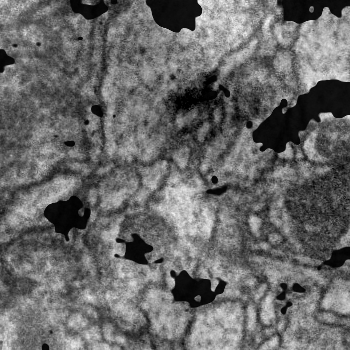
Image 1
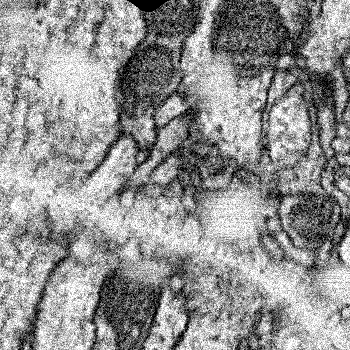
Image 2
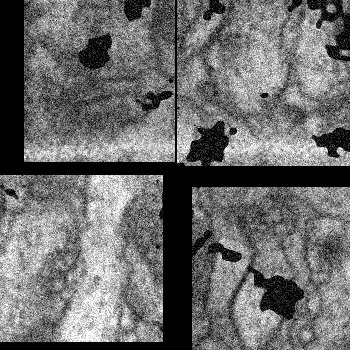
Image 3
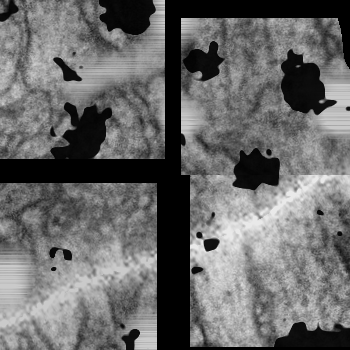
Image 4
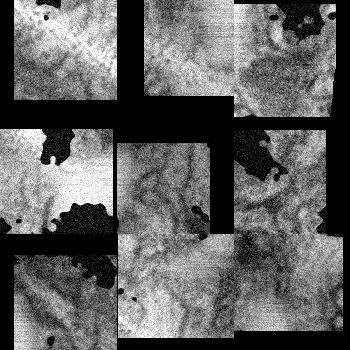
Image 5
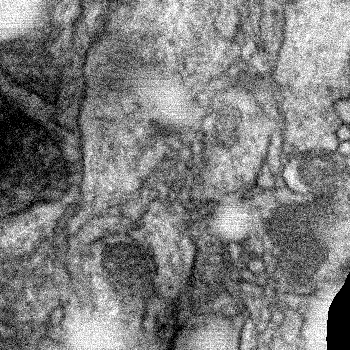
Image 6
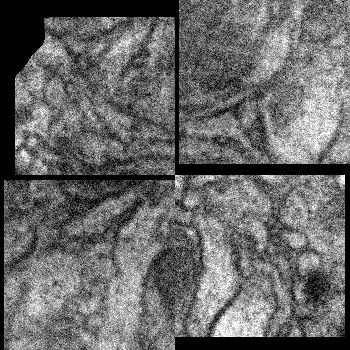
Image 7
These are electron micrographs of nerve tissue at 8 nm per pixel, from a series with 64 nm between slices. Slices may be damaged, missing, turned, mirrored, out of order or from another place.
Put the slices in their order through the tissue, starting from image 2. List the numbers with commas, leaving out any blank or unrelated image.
2, 4, 3, 7, 5, 6, 1

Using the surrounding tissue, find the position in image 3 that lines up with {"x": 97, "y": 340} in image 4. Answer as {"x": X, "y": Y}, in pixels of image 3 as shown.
{"x": 221, "y": 332}

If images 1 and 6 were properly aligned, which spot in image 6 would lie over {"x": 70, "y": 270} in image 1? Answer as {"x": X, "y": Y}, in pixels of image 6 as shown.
{"x": 51, "y": 299}

